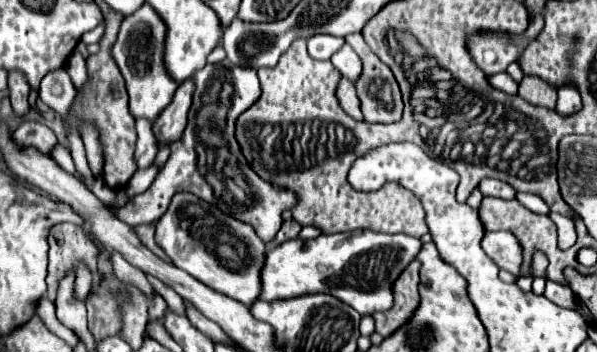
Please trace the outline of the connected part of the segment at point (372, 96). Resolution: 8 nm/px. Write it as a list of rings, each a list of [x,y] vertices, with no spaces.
[[[361,33],[347,35],[345,41],[355,49],[355,53],[363,61],[363,73],[361,73],[361,79],[357,79],[355,89],[357,89],[357,95],[361,99],[361,111],[365,115],[365,121],[367,123],[397,123],[397,121],[401,121],[401,117],[403,117],[403,101],[401,101],[399,85],[397,85],[391,69],[369,49],[369,45],[361,37]]]

